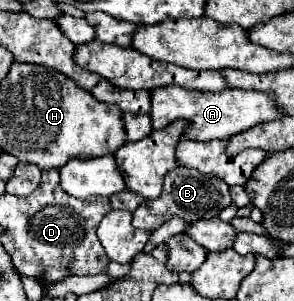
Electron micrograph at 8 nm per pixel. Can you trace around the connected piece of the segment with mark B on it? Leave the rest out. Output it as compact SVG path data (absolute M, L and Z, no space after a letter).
M173 168L171 172L165 174L165 186L163 194L155 200L147 200L139 204L139 208L133 212L133 226L141 230L157 230L163 222L169 218L183 218L185 222L197 222L197 220L207 220L213 216L219 216L223 208L231 204L229 196L229 186L223 180L213 180L211 176L201 176L201 172L193 172L189 168Z

